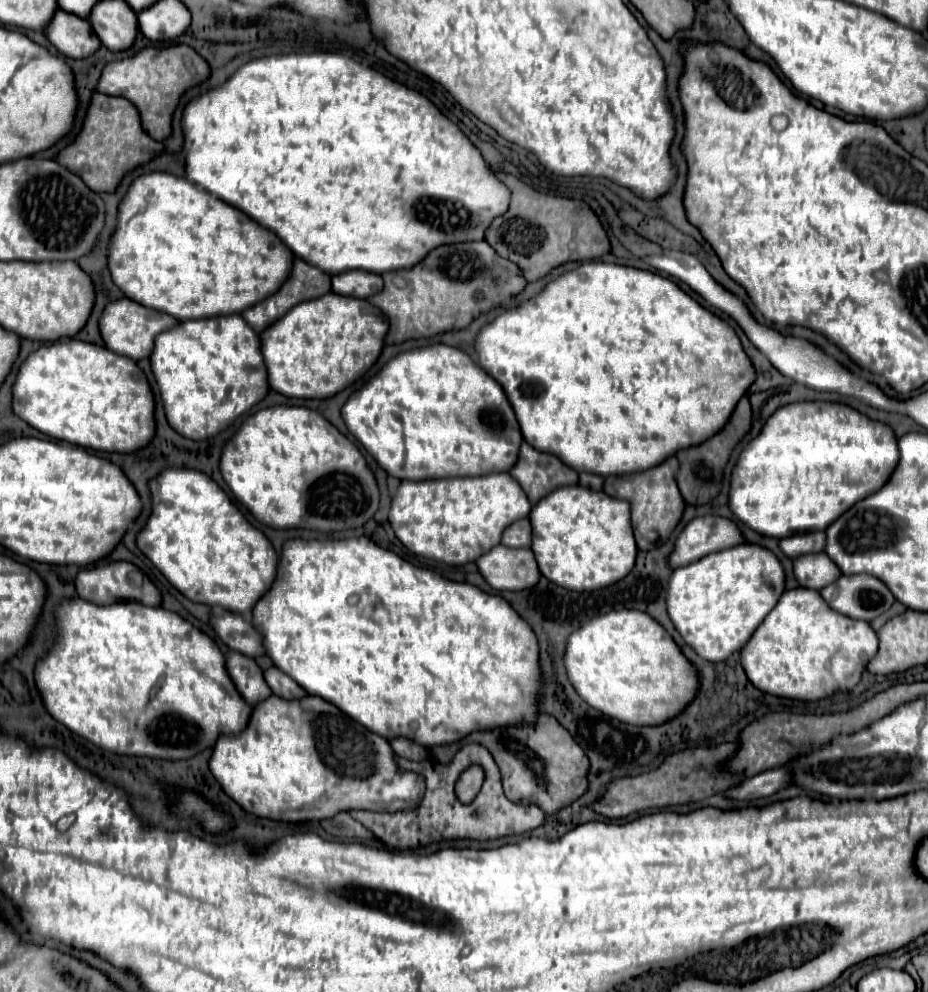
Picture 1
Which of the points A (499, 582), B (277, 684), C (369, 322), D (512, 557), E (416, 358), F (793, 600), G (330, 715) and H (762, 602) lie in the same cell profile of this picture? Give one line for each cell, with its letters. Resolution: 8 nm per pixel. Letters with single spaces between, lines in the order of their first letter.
A D
B
C
E
F
G
H

